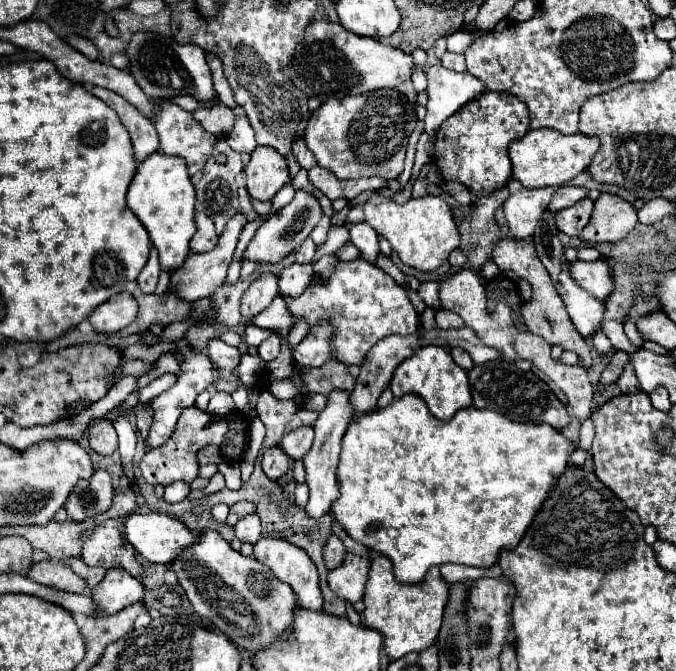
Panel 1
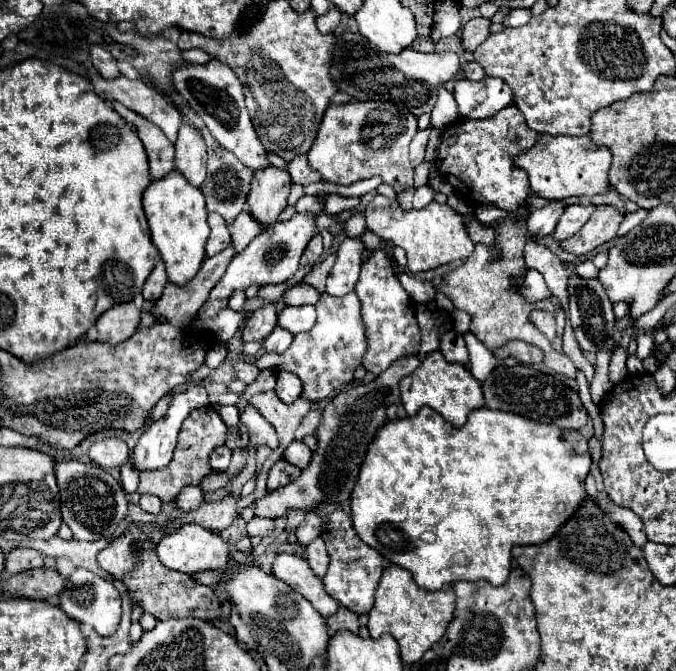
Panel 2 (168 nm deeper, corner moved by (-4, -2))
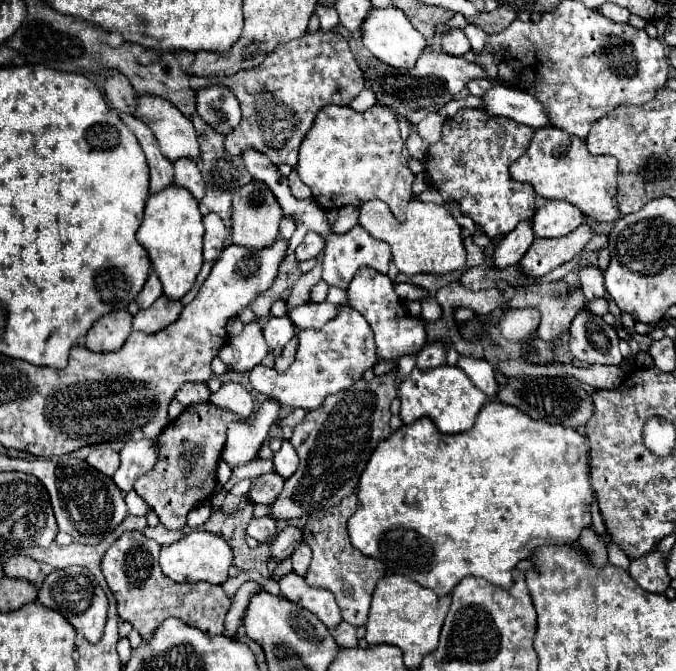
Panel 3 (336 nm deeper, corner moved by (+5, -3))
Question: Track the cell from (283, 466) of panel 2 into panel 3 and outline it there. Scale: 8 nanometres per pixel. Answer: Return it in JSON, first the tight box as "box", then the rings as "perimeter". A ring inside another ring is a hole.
{"box":[249,473,285,505],"perimeter":[[[267,473],[267,475],[253,479],[251,489],[249,489],[249,501],[271,505],[277,499],[277,495],[281,493],[283,483],[285,481],[277,473]]]}

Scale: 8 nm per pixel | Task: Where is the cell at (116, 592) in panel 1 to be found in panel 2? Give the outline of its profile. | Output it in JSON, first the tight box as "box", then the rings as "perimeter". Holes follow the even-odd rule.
{"box":[60,570,122,637],"perimeter":[[[76,570],[68,580],[66,588],[60,596],[60,608],[80,623],[80,629],[84,637],[88,637],[90,632],[96,632],[100,636],[112,636],[118,628],[120,616],[122,616],[122,598],[116,586],[110,580],[104,580],[102,576],[96,576],[88,570]]]}

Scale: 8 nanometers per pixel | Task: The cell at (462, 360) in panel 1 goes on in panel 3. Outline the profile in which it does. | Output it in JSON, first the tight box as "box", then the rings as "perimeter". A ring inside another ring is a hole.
{"box":[417,343,445,369],"perimeter":[[[431,343],[427,347],[423,347],[417,355],[417,369],[431,369],[437,365],[445,363],[445,349],[441,343]]]}

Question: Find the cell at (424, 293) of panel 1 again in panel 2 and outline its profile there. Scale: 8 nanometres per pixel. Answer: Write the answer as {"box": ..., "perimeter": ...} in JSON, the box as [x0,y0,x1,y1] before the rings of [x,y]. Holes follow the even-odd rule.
{"box":[462,332,496,382],"perimeter":[[[466,332],[462,338],[464,338],[464,342],[468,346],[468,352],[470,352],[470,366],[468,366],[468,370],[472,372],[472,376],[476,380],[482,382],[486,378],[486,374],[490,374],[494,370],[496,358],[492,356],[492,352],[472,332]]]}

